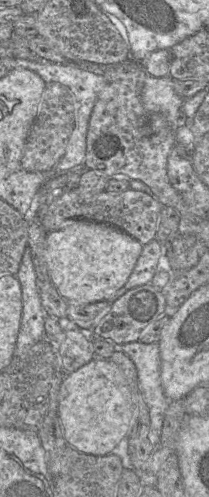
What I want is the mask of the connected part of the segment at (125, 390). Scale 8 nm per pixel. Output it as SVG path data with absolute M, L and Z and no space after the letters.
M98 357L66 376L58 409L65 440L77 451L97 456L110 454L137 417L136 401L124 374L111 360Z

